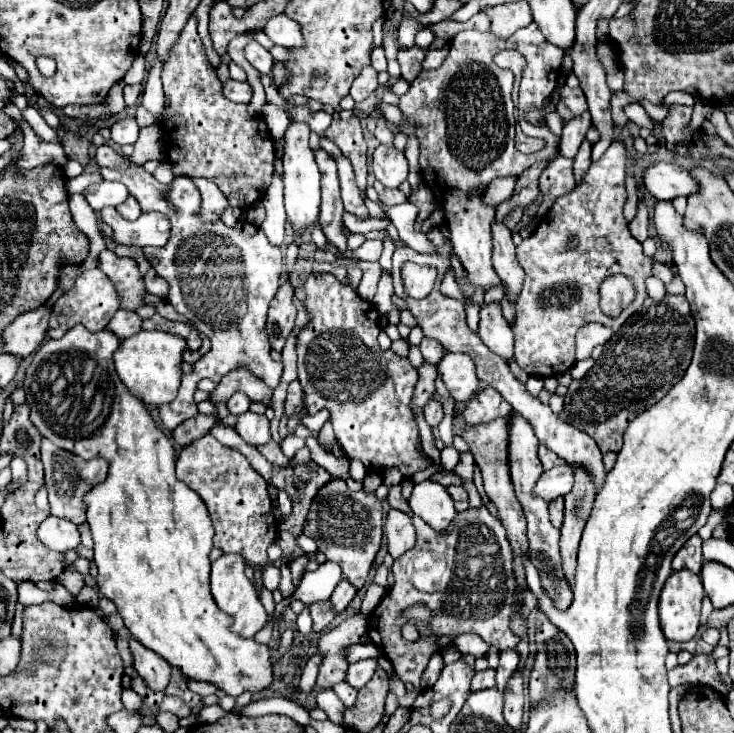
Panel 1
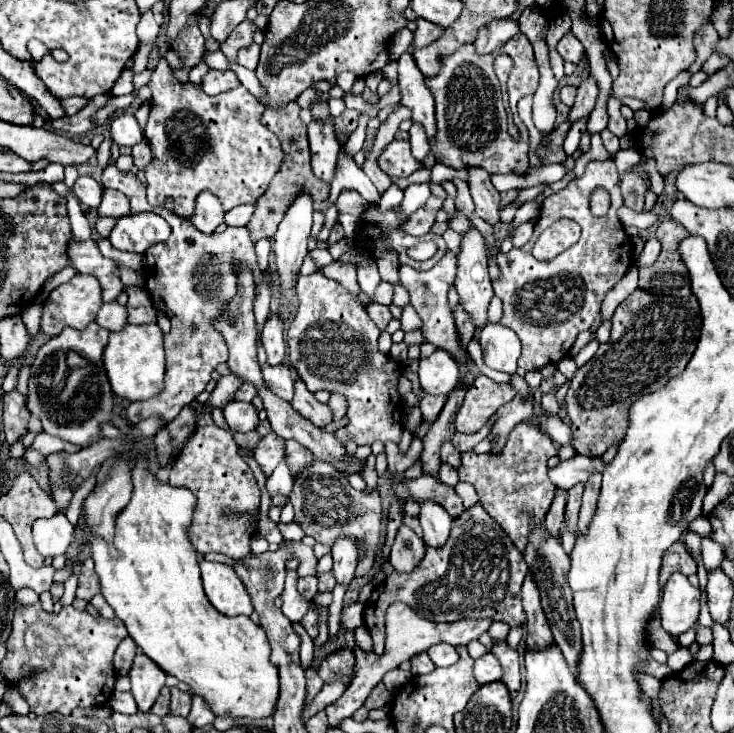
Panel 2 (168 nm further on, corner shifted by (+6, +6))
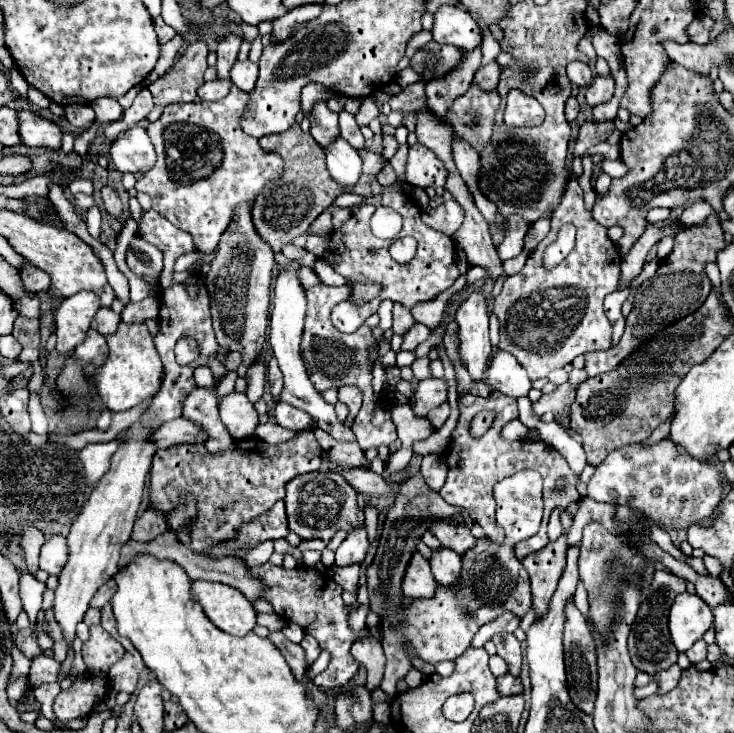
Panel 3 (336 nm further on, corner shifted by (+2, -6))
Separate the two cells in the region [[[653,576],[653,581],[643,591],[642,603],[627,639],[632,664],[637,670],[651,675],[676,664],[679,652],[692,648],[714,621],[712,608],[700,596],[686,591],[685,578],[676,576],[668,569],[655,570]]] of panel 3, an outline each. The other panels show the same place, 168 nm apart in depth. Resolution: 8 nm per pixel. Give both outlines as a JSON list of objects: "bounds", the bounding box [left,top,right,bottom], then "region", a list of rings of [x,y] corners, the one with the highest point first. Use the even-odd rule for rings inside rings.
[{"bounds":[627,570,686,675],"region":[[[655,570],[653,581],[647,584],[643,591],[642,603],[636,613],[636,619],[631,626],[631,632],[627,639],[627,648],[632,664],[637,670],[654,675],[669,666],[677,663],[678,650],[671,640],[671,634],[668,629],[668,615],[670,607],[677,594],[686,591],[685,578],[676,576],[670,570]]]},{"bounds":[668,594,714,653],"region":[[[677,594],[668,615],[668,629],[678,653],[692,648],[714,621],[712,608],[696,594]]]}]

